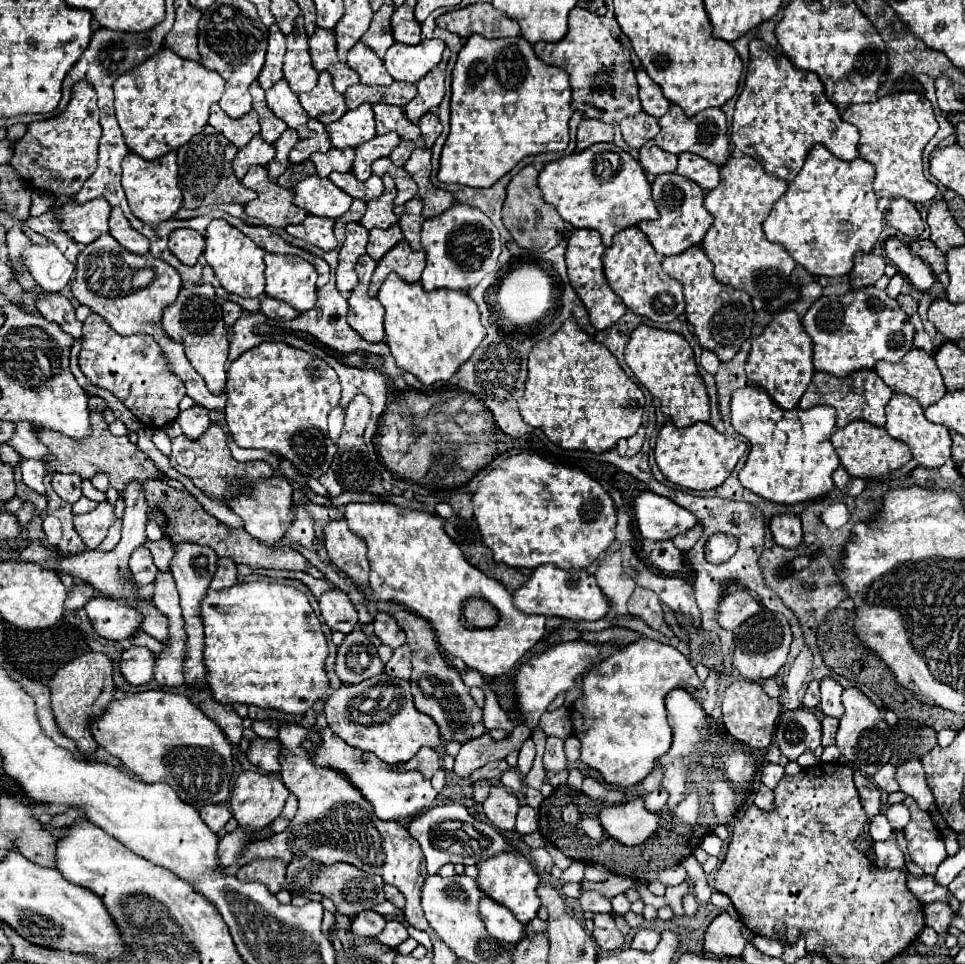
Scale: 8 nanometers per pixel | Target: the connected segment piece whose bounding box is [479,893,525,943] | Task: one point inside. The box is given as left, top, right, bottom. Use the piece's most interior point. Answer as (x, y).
(500, 923)

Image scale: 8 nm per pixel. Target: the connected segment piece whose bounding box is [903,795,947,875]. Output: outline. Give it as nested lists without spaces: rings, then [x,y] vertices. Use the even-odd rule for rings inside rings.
[[[905,797],[903,805],[911,811],[911,821],[903,829],[907,839],[907,851],[915,865],[923,869],[927,875],[935,875],[939,863],[947,857],[943,837],[939,829],[935,827],[931,815],[927,811],[921,811],[913,797]]]

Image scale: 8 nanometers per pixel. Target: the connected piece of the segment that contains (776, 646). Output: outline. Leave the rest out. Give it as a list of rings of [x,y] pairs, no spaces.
[[[767,609],[761,613],[749,617],[745,625],[739,625],[735,629],[735,649],[733,649],[733,667],[739,671],[741,677],[751,679],[751,681],[761,681],[775,677],[779,669],[785,665],[787,653],[791,645],[791,629],[785,617],[775,615]]]

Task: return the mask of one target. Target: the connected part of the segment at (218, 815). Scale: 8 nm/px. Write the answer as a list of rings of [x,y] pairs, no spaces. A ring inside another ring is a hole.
[[[205,805],[205,807],[201,807],[201,819],[215,833],[219,833],[225,827],[225,823],[231,819],[231,811],[225,805]]]

